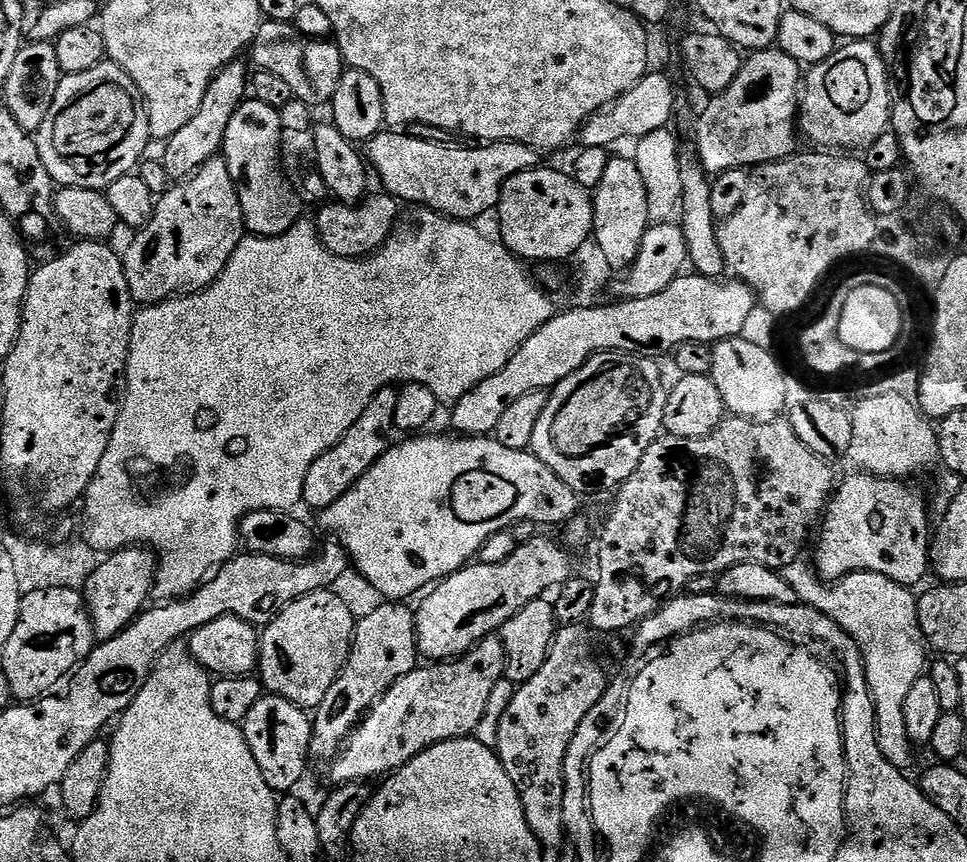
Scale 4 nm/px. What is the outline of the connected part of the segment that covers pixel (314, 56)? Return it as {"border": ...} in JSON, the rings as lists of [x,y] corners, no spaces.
{"border":[[[265,19],[252,40],[251,56],[251,63],[256,63],[255,67],[259,71],[282,78],[286,81],[286,86],[290,86],[293,97],[309,106],[331,105],[334,90],[338,90],[338,82],[346,71],[344,56],[335,43],[328,40],[307,40],[297,30],[295,23]]]}

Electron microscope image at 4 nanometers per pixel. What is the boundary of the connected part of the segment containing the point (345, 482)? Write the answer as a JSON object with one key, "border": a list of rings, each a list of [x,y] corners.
{"border":[[[366,414],[358,418],[358,422],[350,426],[348,433],[329,452],[322,454],[314,462],[314,466],[310,466],[304,483],[303,503],[305,505],[309,504],[310,507],[316,508],[315,510],[334,506],[334,502],[338,502],[338,498],[346,495],[388,451],[390,447],[387,428],[387,424],[390,424],[389,417],[387,420],[384,416],[372,415]]]}

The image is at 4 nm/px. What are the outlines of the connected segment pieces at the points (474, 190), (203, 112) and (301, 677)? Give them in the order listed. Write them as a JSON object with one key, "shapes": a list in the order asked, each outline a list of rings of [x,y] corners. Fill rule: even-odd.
{"shapes":[[[[381,130],[373,136],[366,148],[366,156],[371,167],[380,175],[384,188],[392,196],[400,200],[409,200],[412,204],[420,204],[425,209],[452,217],[454,220],[475,221],[475,216],[497,207],[500,202],[500,192],[504,181],[529,168],[537,167],[537,149],[525,144],[511,142],[492,142],[487,146],[472,146],[476,148],[447,148],[444,144],[435,144],[432,140],[419,140],[416,136],[404,136],[400,130]]],[[[233,62],[210,82],[206,90],[206,98],[202,98],[202,106],[198,106],[198,114],[166,141],[168,148],[162,155],[164,169],[168,171],[168,179],[172,182],[183,182],[193,176],[206,162],[217,159],[221,155],[226,138],[226,126],[230,126],[230,118],[234,118],[234,110],[243,102],[250,92],[250,68],[247,63]]],[[[311,592],[286,605],[268,621],[260,638],[258,676],[263,687],[305,710],[320,707],[352,652],[357,617],[352,616],[351,606],[334,593]]]]}

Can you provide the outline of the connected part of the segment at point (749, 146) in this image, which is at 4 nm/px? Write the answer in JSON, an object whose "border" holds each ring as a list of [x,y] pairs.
{"border":[[[779,46],[751,53],[741,63],[732,85],[724,92],[713,95],[696,124],[695,155],[701,168],[708,174],[719,174],[730,168],[751,169],[758,164],[784,160],[797,151],[798,97],[802,91],[802,65]]]}

